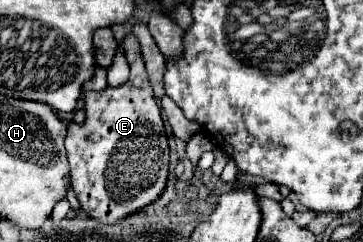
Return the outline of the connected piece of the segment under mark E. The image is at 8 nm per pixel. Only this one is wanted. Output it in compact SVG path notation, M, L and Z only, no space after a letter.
M128 34L122 46L128 64L132 64L130 80L120 88L108 86L104 92L86 92L88 118L84 124L70 124L66 134L72 188L84 212L100 224L116 224L156 202L166 188L170 170L168 136L144 68L140 42Z

